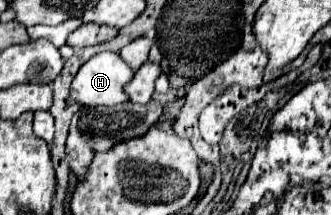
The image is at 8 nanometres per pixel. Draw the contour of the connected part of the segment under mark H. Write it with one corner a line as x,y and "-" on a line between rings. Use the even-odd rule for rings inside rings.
102,51
80,67
70,85
70,97
86,107
112,107
124,103
128,97
122,87
132,75
134,71
118,53

